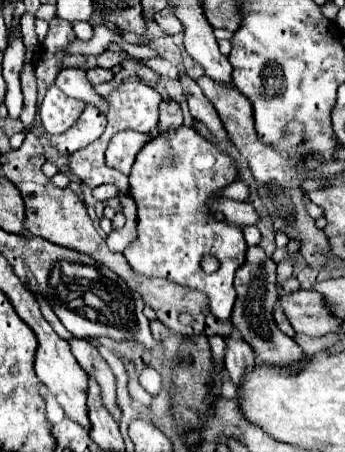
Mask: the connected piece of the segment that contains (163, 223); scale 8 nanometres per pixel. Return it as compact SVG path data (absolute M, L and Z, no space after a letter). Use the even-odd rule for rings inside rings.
M178 126L174 132L168 132L166 136L156 134L150 142L144 144L144 148L136 154L136 162L132 166L132 172L128 176L130 180L130 196L134 198L138 206L138 236L136 240L122 252L126 260L130 262L132 270L144 276L160 276L170 278L178 284L202 290L210 298L210 310L216 318L228 320L236 292L232 286L236 268L244 262L246 254L246 240L242 234L242 226L230 226L228 222L218 222L214 218L214 212L210 210L210 202L218 198L218 194L232 184L238 178L238 164L232 156L222 152L218 146L208 142L204 136L200 136L192 126ZM204 254L212 254L220 260L220 270L214 274L204 274L200 268L200 260Z

